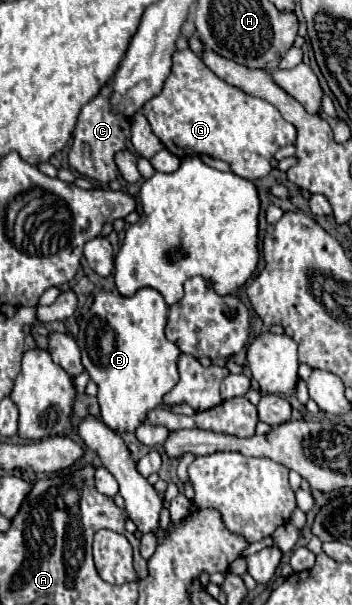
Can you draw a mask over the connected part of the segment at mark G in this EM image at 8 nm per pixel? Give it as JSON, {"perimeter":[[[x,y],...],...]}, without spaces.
{"perimeter":[[[188,48],[174,54],[172,72],[166,78],[162,92],[156,94],[152,100],[148,100],[148,104],[144,104],[144,108],[142,108],[142,112],[146,114],[154,134],[162,140],[162,144],[174,156],[186,158],[186,156],[208,154],[212,158],[220,158],[220,160],[228,162],[230,170],[236,176],[248,178],[248,180],[266,178],[272,170],[270,160],[272,160],[274,152],[280,146],[294,144],[294,138],[296,138],[296,128],[292,124],[288,124],[270,102],[266,102],[262,98],[248,96],[240,88],[224,82],[212,70],[208,70],[206,64]]]}

